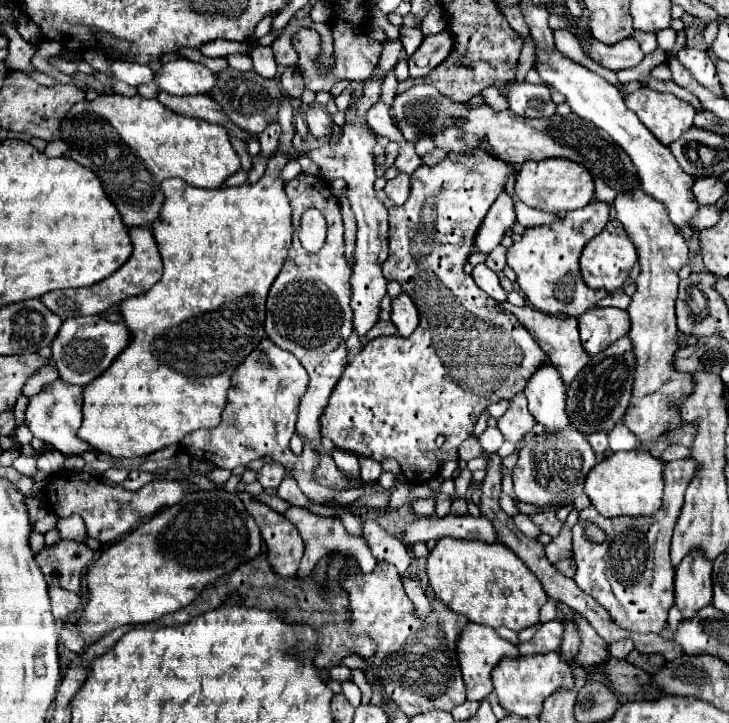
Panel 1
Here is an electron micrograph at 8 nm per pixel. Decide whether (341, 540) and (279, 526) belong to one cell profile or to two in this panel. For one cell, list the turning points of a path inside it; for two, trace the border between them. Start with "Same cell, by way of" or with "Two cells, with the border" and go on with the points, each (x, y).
Two cells, with the border (284, 514), (284, 516), (289, 521), (291, 521), (291, 523), (293, 523), (295, 527), (297, 527), (304, 541), (304, 555), (301, 559), (297, 576)

